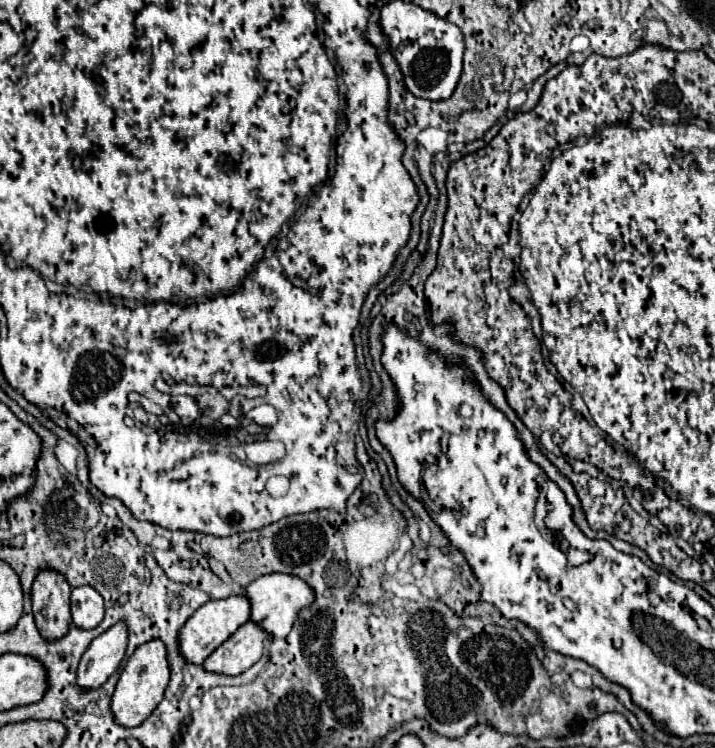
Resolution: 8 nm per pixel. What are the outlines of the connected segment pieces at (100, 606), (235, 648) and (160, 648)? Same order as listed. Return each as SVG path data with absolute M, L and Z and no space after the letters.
M92 586L72 588L72 620L80 628L96 628L104 618L104 598Z
M252 620L240 626L224 644L220 644L208 660L204 660L204 668L210 672L222 674L242 674L252 664L256 664L264 654L264 644L270 640L264 628L256 628Z
M150 640L148 644L142 644L140 648L136 648L136 652L132 654L132 660L128 658L120 674L120 680L116 684L116 690L112 694L112 712L116 722L130 728L142 724L150 716L150 712L156 708L156 704L160 704L164 696L164 688L168 686L168 676L170 676L168 652L162 640Z

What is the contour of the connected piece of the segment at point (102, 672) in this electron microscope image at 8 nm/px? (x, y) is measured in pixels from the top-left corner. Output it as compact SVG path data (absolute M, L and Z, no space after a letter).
M124 620L116 622L108 632L92 640L78 666L78 684L82 688L102 686L110 674L116 672L128 646L128 626Z

